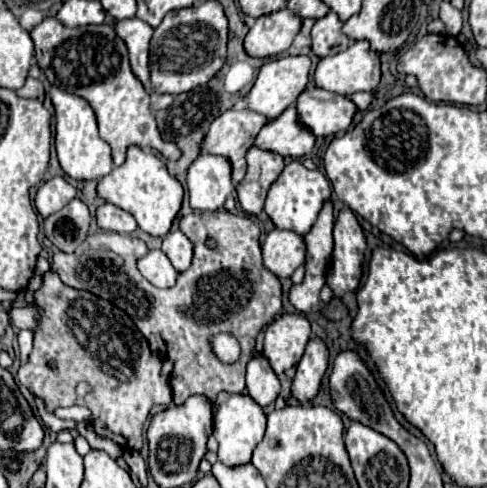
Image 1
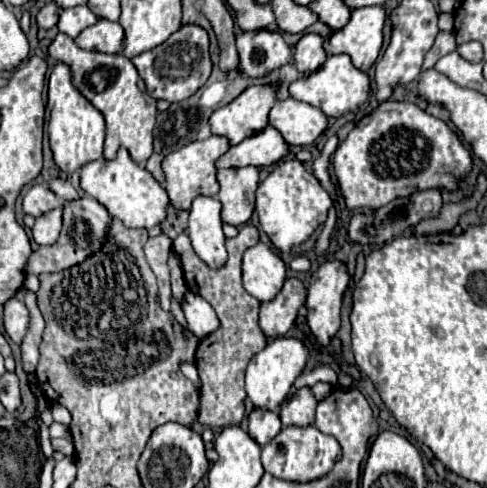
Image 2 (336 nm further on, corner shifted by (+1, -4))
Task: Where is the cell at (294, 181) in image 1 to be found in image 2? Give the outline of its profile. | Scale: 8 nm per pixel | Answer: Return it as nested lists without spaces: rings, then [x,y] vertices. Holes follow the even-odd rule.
[[[284,159],[258,187],[256,191],[256,213],[260,229],[270,237],[272,245],[290,253],[292,247],[302,245],[312,233],[324,225],[326,213],[332,207],[330,195],[322,189],[318,179],[304,169],[298,159]]]

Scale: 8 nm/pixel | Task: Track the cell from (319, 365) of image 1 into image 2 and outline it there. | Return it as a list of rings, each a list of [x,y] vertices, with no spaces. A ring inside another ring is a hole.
[[[310,387],[298,389],[294,395],[290,395],[282,407],[280,407],[280,419],[282,425],[298,425],[308,427],[314,423],[314,411],[318,401],[312,395]]]

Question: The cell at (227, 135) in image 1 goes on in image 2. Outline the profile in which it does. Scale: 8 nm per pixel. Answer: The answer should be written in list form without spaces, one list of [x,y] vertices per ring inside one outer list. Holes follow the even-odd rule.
[[[208,137],[204,141],[194,141],[194,143],[188,143],[186,147],[166,155],[164,163],[162,163],[162,171],[164,171],[164,189],[168,191],[168,197],[170,197],[170,203],[172,207],[176,209],[190,209],[192,201],[198,197],[198,195],[208,195],[208,197],[214,197],[218,193],[218,183],[216,183],[216,167],[214,167],[214,161],[224,155],[228,151],[228,139],[224,137]]]

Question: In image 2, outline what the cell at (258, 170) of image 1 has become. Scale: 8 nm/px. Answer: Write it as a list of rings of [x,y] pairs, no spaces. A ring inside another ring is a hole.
[[[218,169],[218,199],[222,203],[222,221],[234,227],[244,225],[254,211],[254,193],[258,187],[258,169]]]

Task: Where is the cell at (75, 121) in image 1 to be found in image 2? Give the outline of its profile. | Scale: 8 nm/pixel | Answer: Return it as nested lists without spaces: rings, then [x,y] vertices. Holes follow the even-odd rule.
[[[58,63],[50,73],[48,85],[48,105],[50,105],[50,123],[48,123],[48,139],[50,149],[54,153],[56,165],[64,173],[72,173],[84,163],[102,157],[104,145],[104,117],[102,113],[72,85],[72,71],[66,63]]]

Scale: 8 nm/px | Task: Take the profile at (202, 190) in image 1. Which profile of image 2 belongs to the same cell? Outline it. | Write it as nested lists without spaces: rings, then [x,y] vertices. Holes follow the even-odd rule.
[[[216,197],[194,199],[188,219],[188,235],[196,255],[210,267],[220,269],[228,255],[224,247],[220,201]]]

